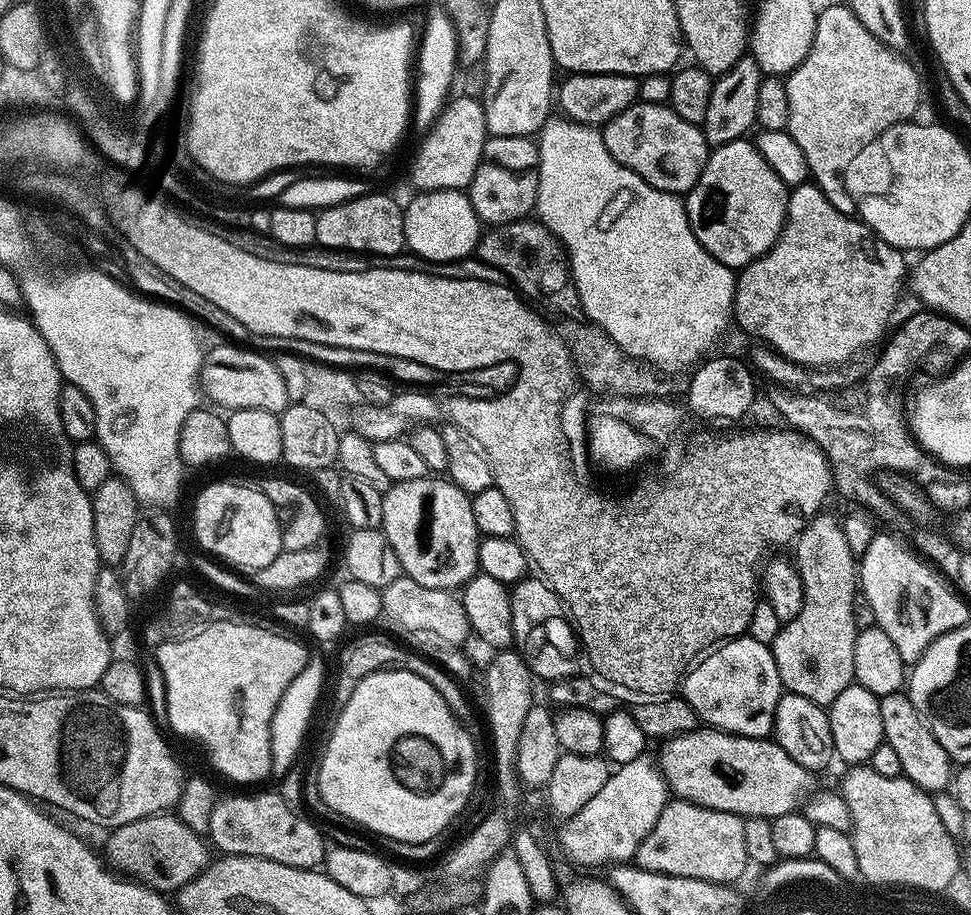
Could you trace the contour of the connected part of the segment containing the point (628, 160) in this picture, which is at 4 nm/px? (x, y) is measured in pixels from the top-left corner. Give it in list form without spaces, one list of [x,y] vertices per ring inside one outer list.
[[[634,103],[603,125],[602,131],[606,150],[613,158],[663,192],[688,193],[708,161],[710,147],[701,125],[678,118],[668,104]]]

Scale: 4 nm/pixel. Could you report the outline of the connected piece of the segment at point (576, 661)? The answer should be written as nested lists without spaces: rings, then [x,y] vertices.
[[[525,578],[511,589],[514,644],[533,677],[540,679],[541,676],[547,682],[564,682],[579,670],[580,660],[582,664],[582,645],[554,590],[543,579],[532,579]]]

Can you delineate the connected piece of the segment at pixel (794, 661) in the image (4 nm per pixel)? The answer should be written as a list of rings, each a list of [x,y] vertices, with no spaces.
[[[817,514],[807,521],[808,524],[804,528],[804,533],[796,540],[796,556],[794,555],[794,563],[796,569],[800,571],[800,581],[804,587],[804,597],[802,598],[802,610],[798,610],[798,614],[794,619],[787,621],[781,627],[780,632],[771,642],[772,657],[778,666],[778,674],[780,675],[780,683],[785,689],[794,694],[798,694],[802,698],[810,698],[810,702],[827,706],[834,702],[834,698],[838,698],[838,694],[842,694],[842,690],[846,690],[855,681],[854,674],[854,642],[856,641],[856,633],[858,631],[854,622],[854,594],[858,591],[858,557],[850,550],[850,546],[846,543],[846,534],[839,519],[835,520],[832,516],[824,516],[825,514]]]

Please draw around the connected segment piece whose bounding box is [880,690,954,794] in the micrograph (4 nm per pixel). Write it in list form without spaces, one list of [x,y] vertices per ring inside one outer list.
[[[901,690],[880,697],[880,709],[884,743],[897,752],[898,759],[902,762],[903,775],[929,794],[941,793],[947,789],[952,779],[954,761],[948,757],[938,738],[934,738],[934,734],[928,729],[928,723],[920,717],[914,702],[910,702],[907,691]]]

